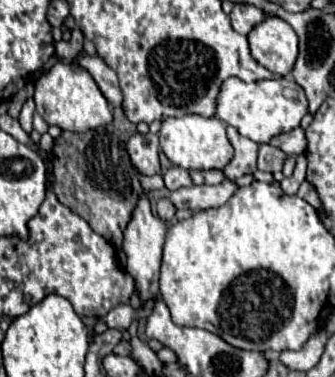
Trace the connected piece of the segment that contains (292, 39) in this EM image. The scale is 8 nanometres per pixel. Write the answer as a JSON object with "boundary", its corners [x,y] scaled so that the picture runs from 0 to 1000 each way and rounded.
{"boundary":[[[794,45],[740,88],[752,151],[812,194],[854,199],[890,151],[890,93],[836,45]]]}

